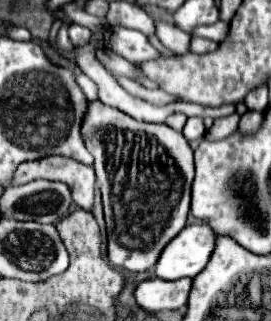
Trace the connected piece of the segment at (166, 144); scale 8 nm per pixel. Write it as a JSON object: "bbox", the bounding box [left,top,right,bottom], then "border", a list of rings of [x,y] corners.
{"bbox":[81,100,193,272],"border":[[[87,100],[81,132],[87,150],[95,158],[93,168],[103,196],[111,266],[129,272],[151,270],[161,250],[185,226],[189,214],[193,150],[187,138],[167,124],[133,120],[99,100]]]}

